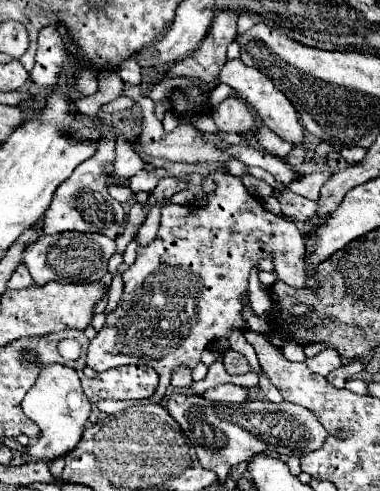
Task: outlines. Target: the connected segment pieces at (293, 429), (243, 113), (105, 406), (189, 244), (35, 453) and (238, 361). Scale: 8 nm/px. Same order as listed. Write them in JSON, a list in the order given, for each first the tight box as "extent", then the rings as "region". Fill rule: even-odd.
[{"extent":[167,395,327,475],"region":[[[171,395],[167,403],[169,415],[181,425],[183,433],[195,443],[197,457],[205,469],[215,471],[217,475],[227,475],[233,465],[247,463],[255,455],[261,455],[269,449],[277,455],[303,457],[315,449],[321,449],[327,437],[327,431],[317,421],[313,411],[307,407],[281,401],[271,403],[269,399],[249,399],[245,403],[209,403],[201,395]]]},{"extent":[213,97,257,133],"region":[[[237,97],[225,99],[221,105],[213,111],[213,121],[219,127],[219,131],[233,131],[233,133],[245,133],[255,129],[257,115],[253,115],[253,109]]]},{"extent":[97,401,135,415],"region":[[[99,401],[97,403],[97,409],[103,411],[103,413],[107,413],[107,415],[113,415],[117,411],[123,411],[123,409],[131,407],[131,405],[135,405],[135,403],[125,403],[125,401]]]},{"extent":[87,173,305,403],"region":[[[211,173],[217,181],[217,191],[209,195],[209,205],[165,205],[161,211],[159,231],[153,243],[137,247],[135,263],[123,273],[123,285],[141,285],[131,293],[121,295],[119,307],[107,315],[105,327],[89,343],[87,365],[95,371],[107,371],[119,365],[149,363],[159,373],[159,387],[155,395],[141,403],[159,403],[169,387],[171,373],[177,367],[197,367],[201,353],[217,339],[227,339],[233,329],[245,329],[243,297],[247,295],[249,273],[265,257],[273,257],[273,271],[287,285],[301,289],[305,285],[305,245],[297,225],[285,217],[277,217],[263,209],[261,201],[253,197],[239,177],[227,173]]]},{"extent":[21,363,91,459],"region":[[[49,363],[39,371],[37,381],[25,395],[21,407],[23,413],[41,429],[41,437],[33,447],[29,447],[31,459],[55,459],[57,455],[69,453],[81,441],[85,421],[91,413],[91,403],[81,389],[81,381],[75,369],[61,363]]]},{"extent":[223,349,251,375],"region":[[[231,349],[223,355],[223,365],[225,365],[225,369],[227,369],[229,373],[233,373],[233,375],[243,375],[243,373],[249,373],[249,371],[251,371],[247,359],[245,359],[241,353],[231,351]]]}]

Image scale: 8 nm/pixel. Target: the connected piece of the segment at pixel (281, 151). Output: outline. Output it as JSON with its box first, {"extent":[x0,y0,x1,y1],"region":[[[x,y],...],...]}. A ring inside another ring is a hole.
{"extent":[255,127,293,157],"region":[[[259,127],[259,129],[255,131],[255,139],[259,139],[259,145],[261,145],[265,151],[269,151],[269,153],[273,153],[273,155],[277,155],[277,157],[285,157],[285,155],[293,149],[291,143],[283,141],[279,135],[275,135],[273,131],[269,131],[267,127]]]}

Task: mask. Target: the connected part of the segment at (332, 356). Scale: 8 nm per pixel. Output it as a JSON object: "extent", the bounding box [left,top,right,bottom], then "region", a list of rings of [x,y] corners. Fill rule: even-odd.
{"extent":[307,347,341,375],"region":[[[327,347],[323,349],[317,357],[313,359],[307,359],[307,365],[313,373],[319,373],[319,375],[329,375],[333,369],[337,369],[341,365],[341,357],[339,353],[333,349],[333,347]]]}

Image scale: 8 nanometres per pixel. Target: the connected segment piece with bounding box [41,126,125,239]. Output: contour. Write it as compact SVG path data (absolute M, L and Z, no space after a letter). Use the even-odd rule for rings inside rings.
M112 126L98 127L101 132L101 139L97 145L97 153L83 161L69 179L65 179L49 205L49 209L43 215L43 233L53 235L61 231L81 231L81 233L101 233L111 239L119 237L123 231L125 223L125 209L121 203L117 203L109 193L107 193L107 179L103 175L105 163L113 163L115 159L116 137Z

